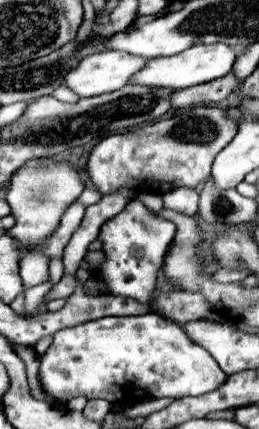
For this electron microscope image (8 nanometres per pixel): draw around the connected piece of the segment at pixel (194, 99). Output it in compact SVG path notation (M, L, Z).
M234 70L228 72L228 76L216 78L212 82L200 84L200 86L192 86L192 88L184 88L184 90L176 90L172 94L172 108L190 108L190 106L200 106L200 104L218 104L222 100L228 98L230 92L234 92L238 88L238 80L234 76Z

